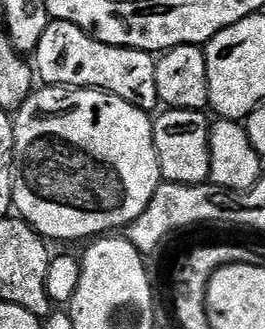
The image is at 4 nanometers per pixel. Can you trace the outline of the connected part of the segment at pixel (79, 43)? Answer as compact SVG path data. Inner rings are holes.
M49 19L34 53L34 72L44 86L97 88L109 92L149 114L161 107L154 70L157 57L151 52L110 46L86 34L74 22ZM156 108L156 109L155 109Z

